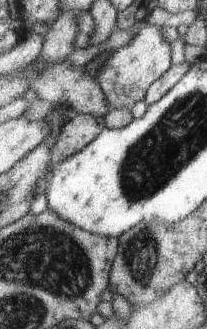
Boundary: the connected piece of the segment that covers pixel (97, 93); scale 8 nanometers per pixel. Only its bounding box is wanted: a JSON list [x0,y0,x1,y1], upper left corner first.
[32,62,113,118]

